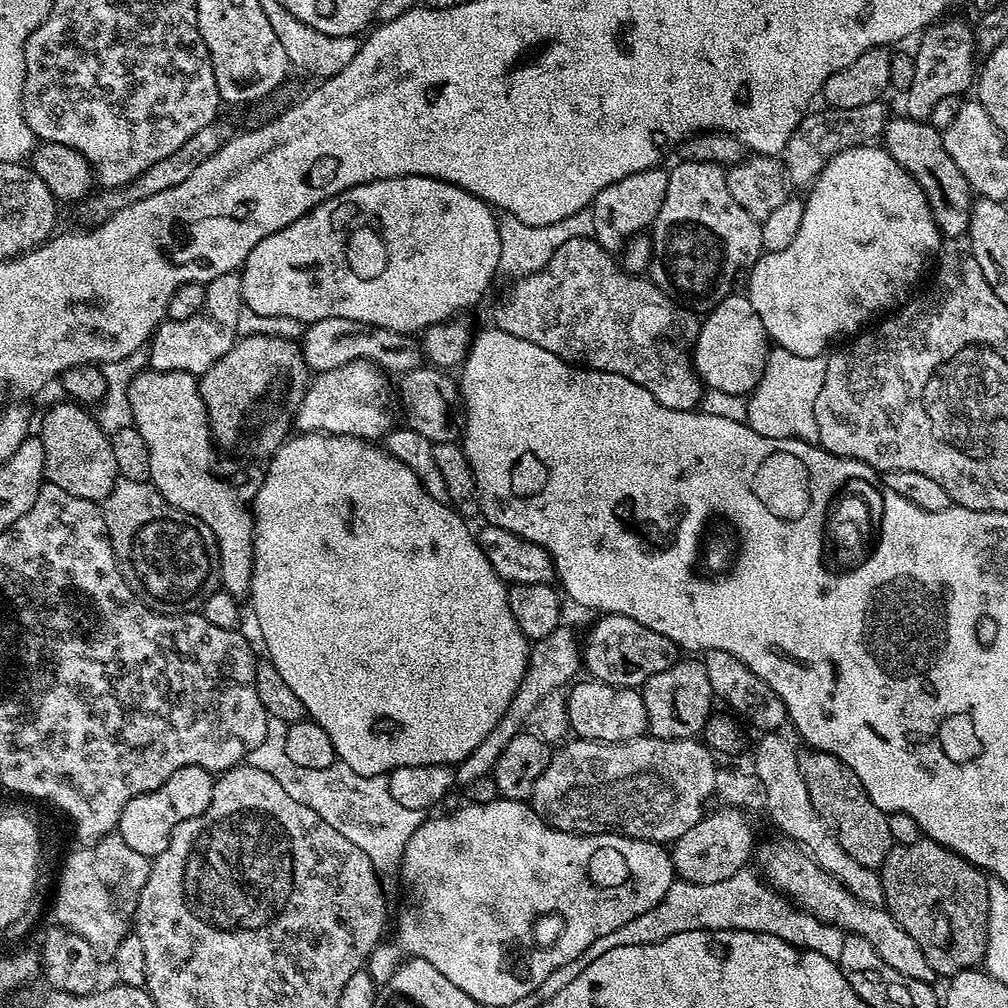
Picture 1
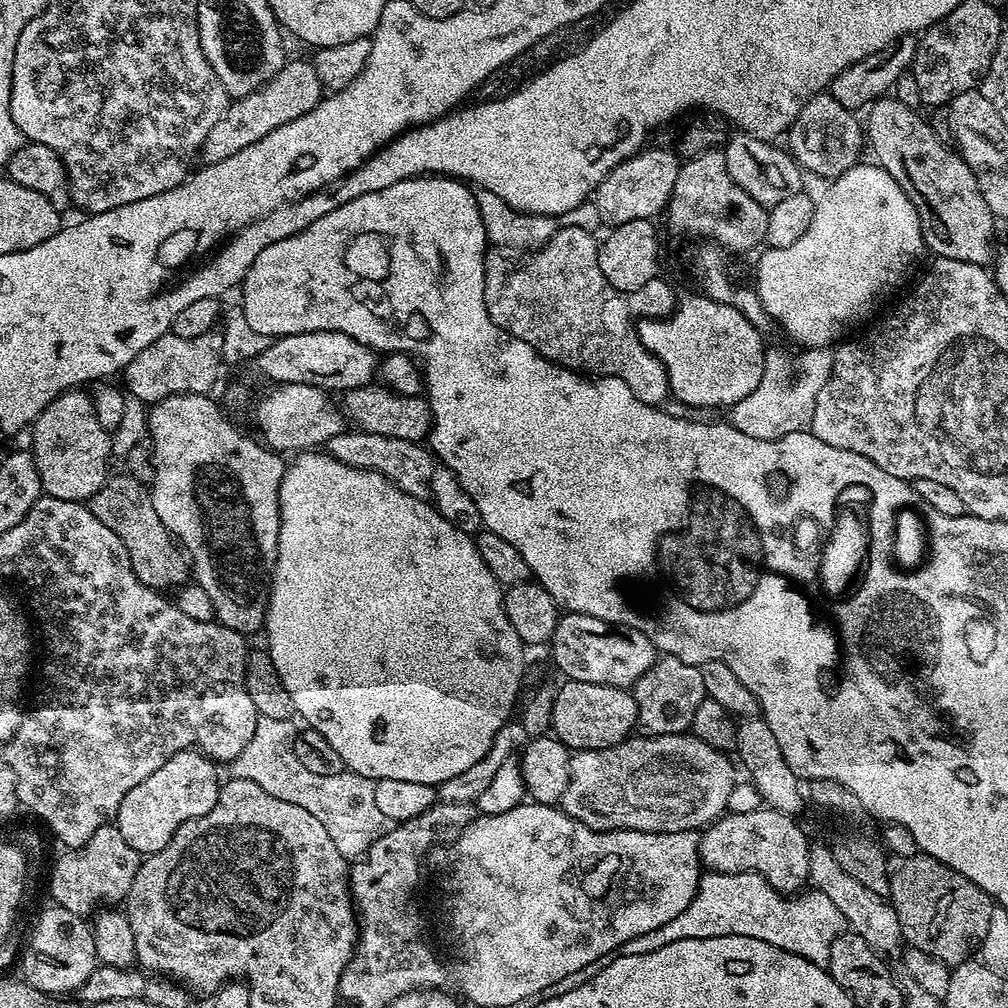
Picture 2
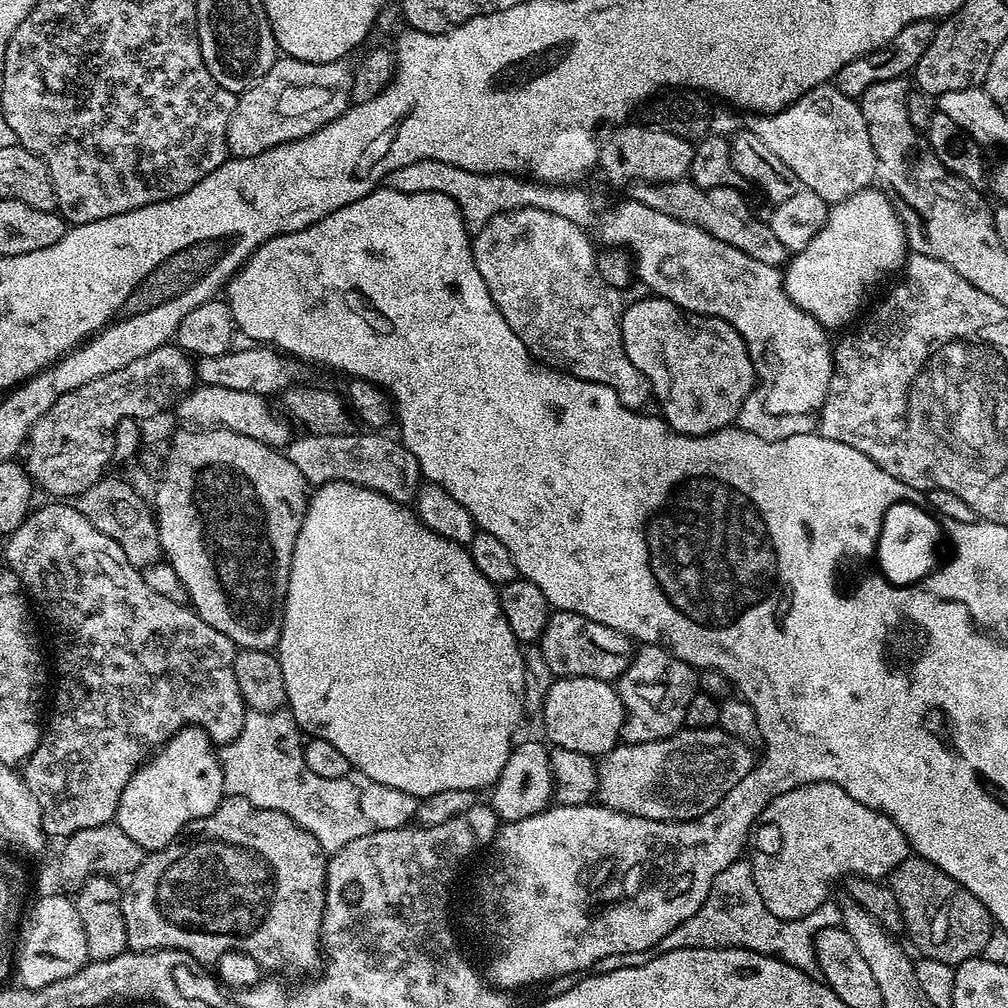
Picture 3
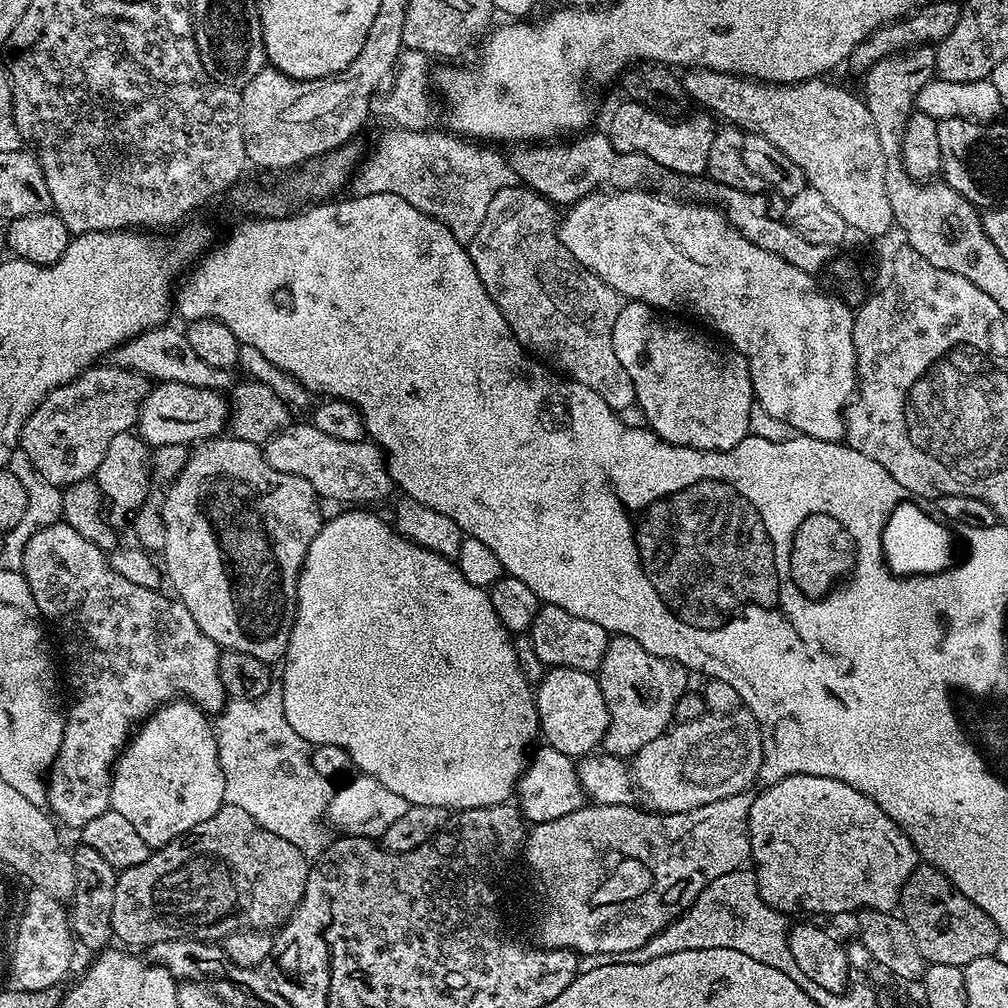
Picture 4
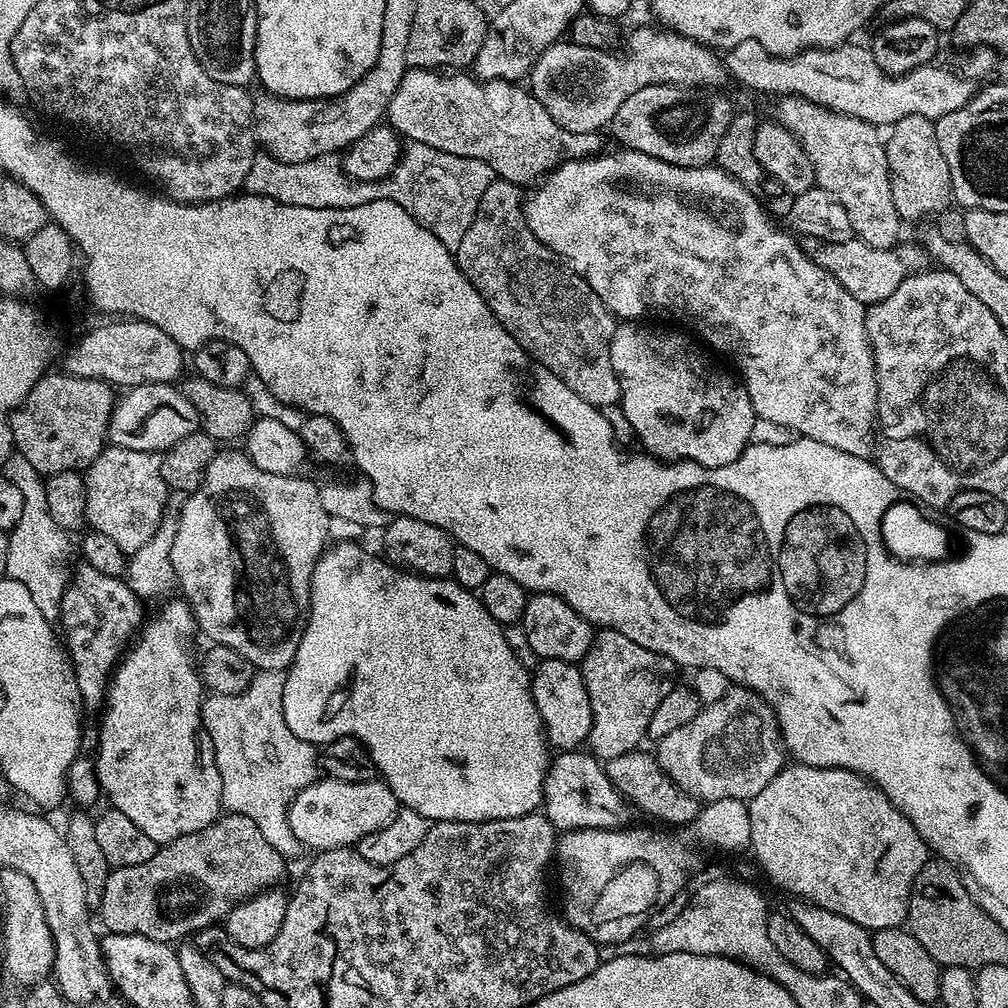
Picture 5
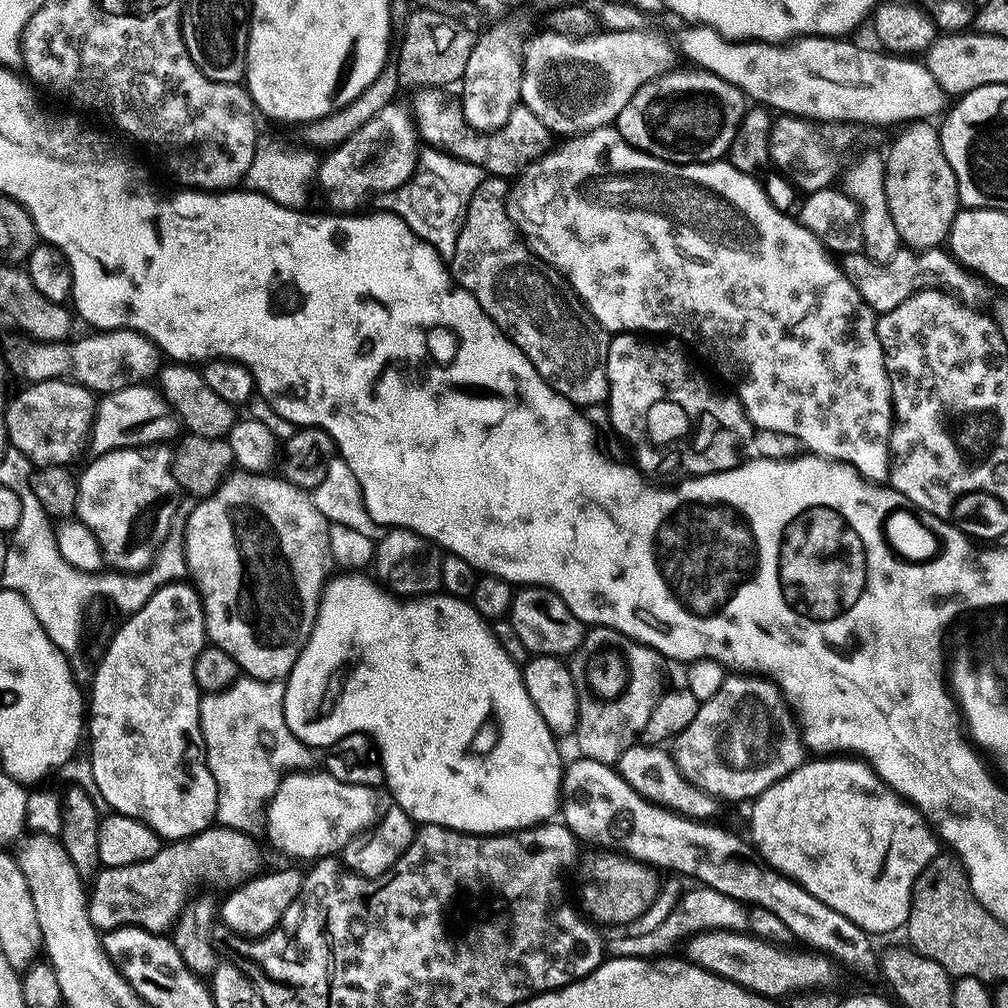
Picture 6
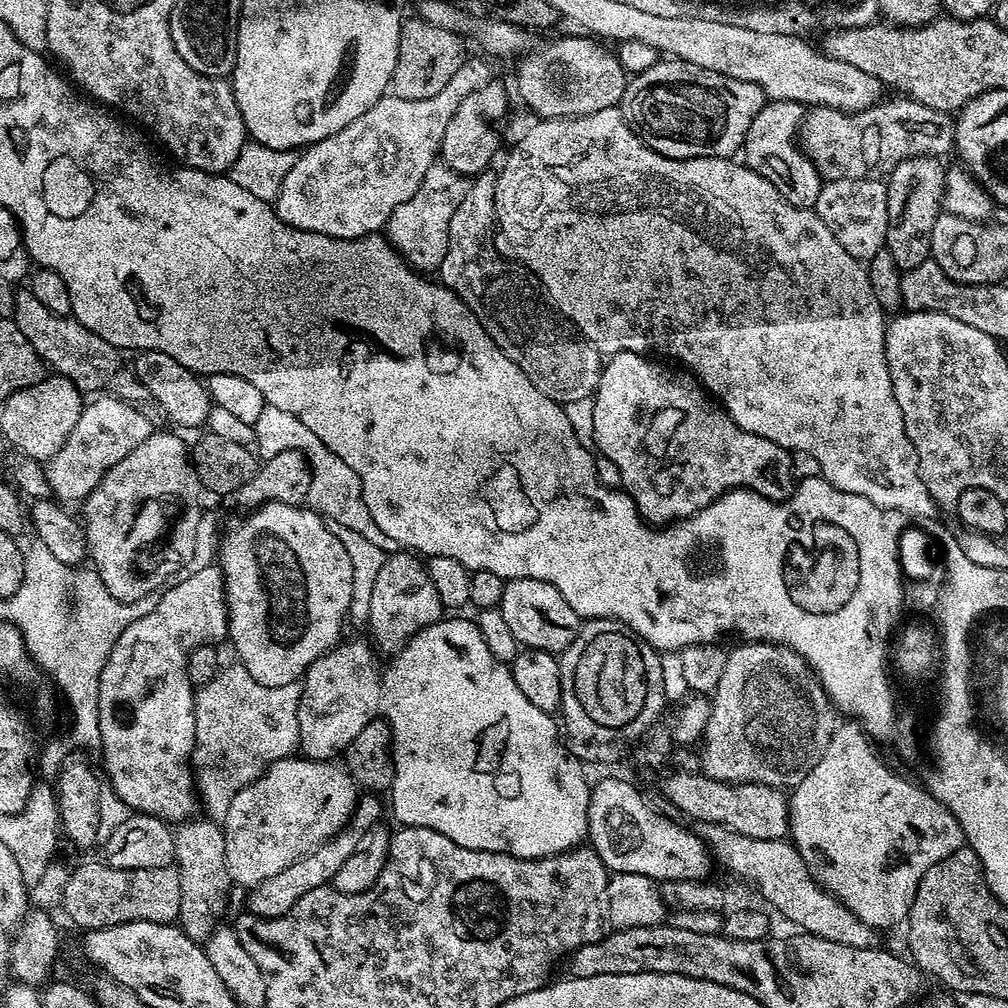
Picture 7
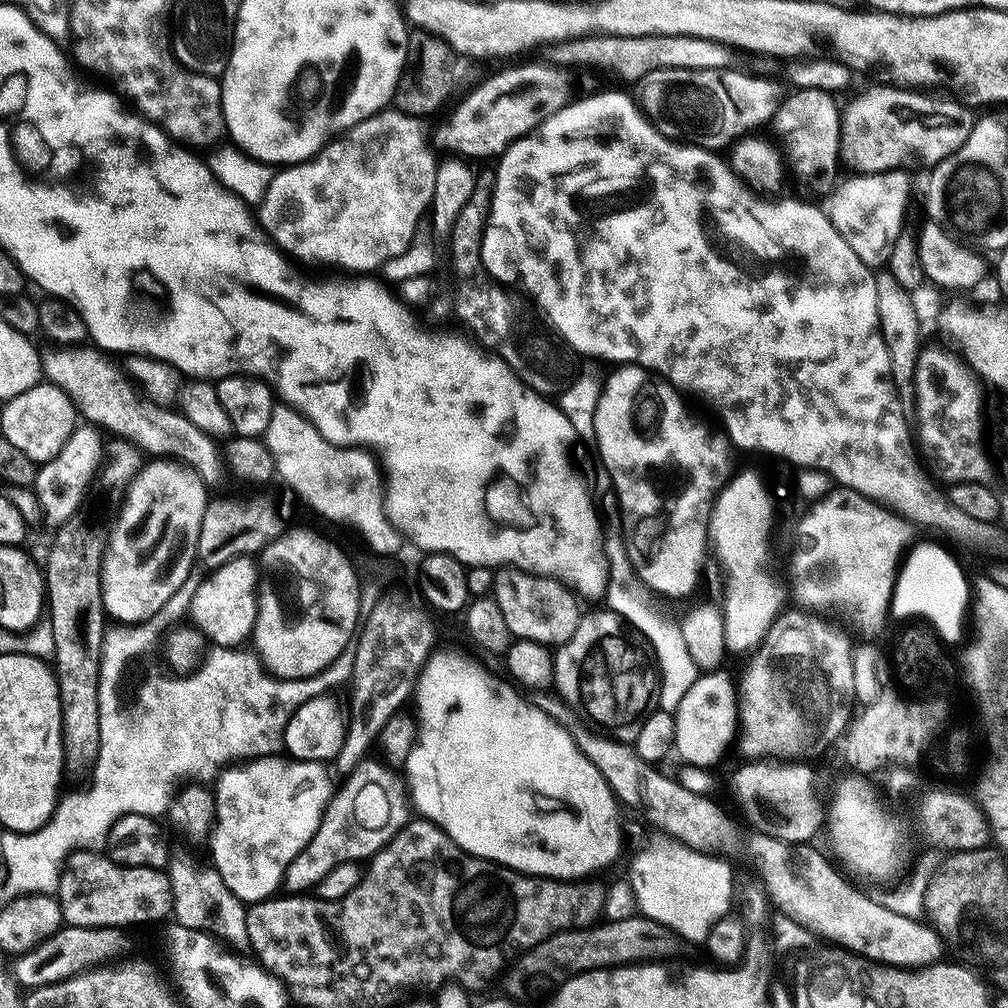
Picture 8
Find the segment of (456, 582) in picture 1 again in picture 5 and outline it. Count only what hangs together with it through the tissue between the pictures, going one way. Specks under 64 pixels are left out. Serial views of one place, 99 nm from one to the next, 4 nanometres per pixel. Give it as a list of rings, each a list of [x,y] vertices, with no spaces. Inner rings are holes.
[[[340,544],[336,549],[325,551],[324,555],[314,566],[314,578],[312,579],[312,607],[308,614],[308,625],[302,634],[302,642],[298,642],[298,650],[294,654],[291,664],[286,669],[284,678],[284,693],[282,694],[282,710],[286,718],[286,726],[290,726],[290,730],[294,730],[294,734],[298,734],[298,738],[302,738],[306,742],[323,746],[334,742],[343,736],[353,736],[355,740],[360,740],[368,749],[368,753],[372,755],[372,761],[376,763],[377,773],[382,777],[388,789],[395,794],[397,801],[403,807],[417,811],[429,822],[438,820],[465,820],[466,822],[474,822],[475,820],[497,820],[498,818],[506,818],[507,816],[525,816],[528,812],[535,812],[542,804],[542,764],[540,768],[540,756],[544,756],[550,752],[550,745],[544,735],[544,723],[538,714],[538,706],[534,706],[534,698],[532,697],[532,681],[530,679],[529,669],[522,666],[522,662],[518,662],[518,658],[514,654],[514,650],[510,650],[510,646],[504,637],[504,628],[494,618],[490,618],[490,614],[486,614],[486,610],[482,606],[479,595],[475,591],[463,588],[462,585],[456,583],[451,578],[437,578],[434,576],[418,576],[414,572],[401,570],[395,564],[388,563],[387,559],[381,558],[379,555],[371,556],[364,548],[359,548],[356,544]]]

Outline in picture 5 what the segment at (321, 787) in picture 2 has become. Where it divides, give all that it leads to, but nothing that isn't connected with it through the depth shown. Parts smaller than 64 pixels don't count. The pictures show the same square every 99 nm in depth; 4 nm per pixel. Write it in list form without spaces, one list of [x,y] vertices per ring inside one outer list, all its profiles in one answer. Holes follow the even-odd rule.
[[[257,671],[242,694],[209,695],[203,701],[202,715],[222,778],[223,807],[250,818],[278,854],[292,858],[302,852],[302,846],[288,825],[288,807],[299,792],[316,783],[322,769],[317,745],[298,738],[286,726],[282,710],[284,678],[284,672]]]

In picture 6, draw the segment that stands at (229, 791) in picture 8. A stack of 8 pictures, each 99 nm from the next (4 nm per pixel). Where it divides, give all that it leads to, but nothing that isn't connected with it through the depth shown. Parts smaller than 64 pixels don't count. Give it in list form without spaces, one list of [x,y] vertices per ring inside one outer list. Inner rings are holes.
[[[297,770],[285,775],[272,799],[267,801],[263,820],[265,819],[264,824],[268,827],[268,840],[282,855],[293,856],[296,860],[315,862],[325,856],[336,856],[352,838],[376,824],[376,795],[373,789],[366,786],[338,782],[338,778],[323,770]]]

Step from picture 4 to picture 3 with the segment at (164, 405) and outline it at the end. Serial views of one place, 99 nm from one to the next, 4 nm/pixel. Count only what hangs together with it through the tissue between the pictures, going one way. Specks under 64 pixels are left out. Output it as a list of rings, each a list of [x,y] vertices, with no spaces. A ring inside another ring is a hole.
[[[200,384],[180,399],[179,404],[175,405],[174,413],[176,412],[178,419],[185,420],[185,425],[234,430],[238,434],[246,434],[246,438],[254,438],[280,450],[292,443],[293,425],[287,419],[284,421],[271,416],[268,413],[268,404],[269,401],[265,397],[250,394],[246,390],[226,390],[223,386]]]

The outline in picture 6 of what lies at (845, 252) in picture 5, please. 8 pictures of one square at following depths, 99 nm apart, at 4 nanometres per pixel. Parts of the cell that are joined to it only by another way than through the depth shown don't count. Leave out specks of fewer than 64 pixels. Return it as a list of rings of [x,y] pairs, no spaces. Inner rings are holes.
[[[901,246],[894,254],[893,260],[885,264],[875,264],[863,251],[850,252],[843,257],[842,267],[862,294],[862,298],[877,314],[894,310],[894,306],[902,306],[902,302],[925,290],[954,294],[960,303],[977,310],[983,309],[983,304],[988,300],[989,289],[985,281],[963,268],[951,252],[940,246],[924,251],[912,251]]]

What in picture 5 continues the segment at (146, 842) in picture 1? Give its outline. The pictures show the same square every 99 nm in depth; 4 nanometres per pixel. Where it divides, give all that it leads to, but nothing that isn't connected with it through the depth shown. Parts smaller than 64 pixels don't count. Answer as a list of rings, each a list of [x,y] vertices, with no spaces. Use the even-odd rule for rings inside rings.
[[[183,598],[172,600],[156,617],[149,619],[141,627],[138,633],[138,639],[125,651],[121,661],[116,665],[116,670],[112,674],[111,680],[108,681],[108,695],[106,697],[106,707],[103,709],[104,717],[100,720],[100,741],[96,744],[96,756],[94,763],[96,766],[96,777],[100,783],[101,793],[108,796],[108,804],[117,808],[138,830],[154,838],[158,846],[170,843],[172,840],[182,838],[186,834],[194,834],[206,826],[210,826],[215,820],[220,819],[222,815],[222,778],[218,774],[218,766],[214,758],[214,746],[210,742],[208,732],[204,729],[204,717],[202,715],[202,685],[200,683],[200,673],[197,665],[194,663],[194,656],[188,653],[188,643],[192,640],[192,632],[197,631],[196,616],[192,612],[192,607],[188,601]]]

